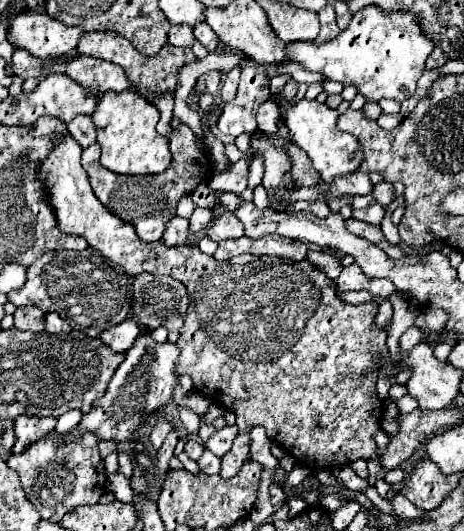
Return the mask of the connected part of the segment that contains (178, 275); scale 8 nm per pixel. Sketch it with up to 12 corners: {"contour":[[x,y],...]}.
{"contour":[[72,136],[58,226],[190,308],[178,376],[310,470],[376,458],[378,304],[308,260],[144,242]]}

